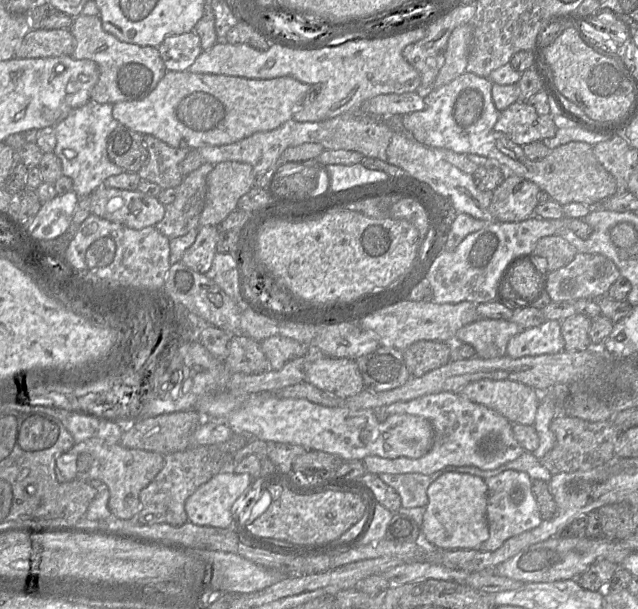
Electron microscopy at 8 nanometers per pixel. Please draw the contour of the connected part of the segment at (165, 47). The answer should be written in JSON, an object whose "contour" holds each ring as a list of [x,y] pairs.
{"contour":[[[194,31],[167,37],[157,49],[167,71],[187,70],[203,51]]]}

